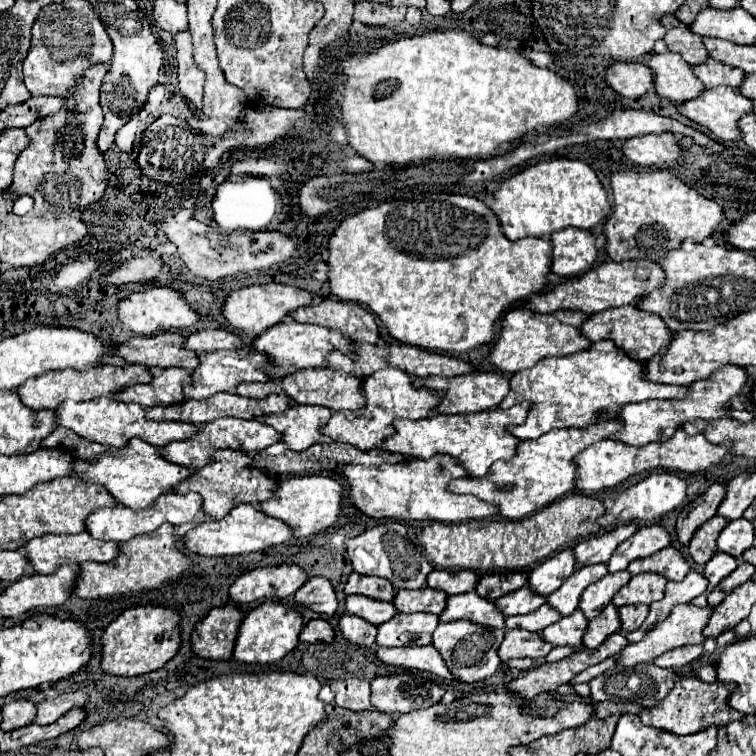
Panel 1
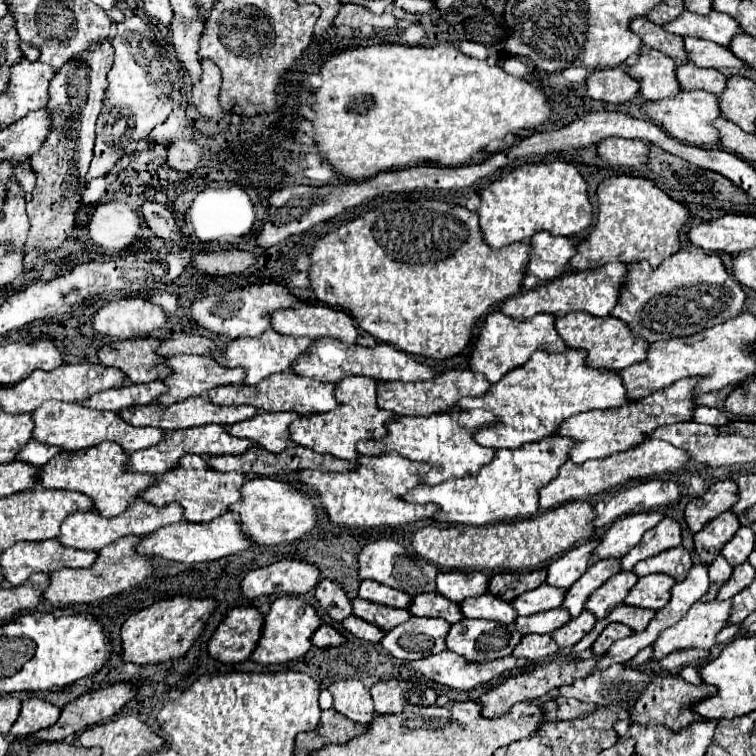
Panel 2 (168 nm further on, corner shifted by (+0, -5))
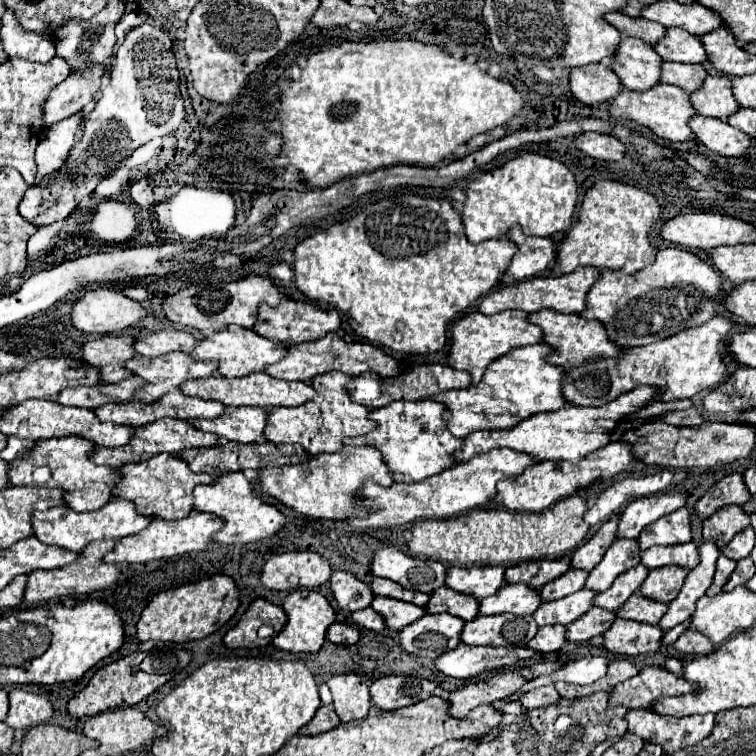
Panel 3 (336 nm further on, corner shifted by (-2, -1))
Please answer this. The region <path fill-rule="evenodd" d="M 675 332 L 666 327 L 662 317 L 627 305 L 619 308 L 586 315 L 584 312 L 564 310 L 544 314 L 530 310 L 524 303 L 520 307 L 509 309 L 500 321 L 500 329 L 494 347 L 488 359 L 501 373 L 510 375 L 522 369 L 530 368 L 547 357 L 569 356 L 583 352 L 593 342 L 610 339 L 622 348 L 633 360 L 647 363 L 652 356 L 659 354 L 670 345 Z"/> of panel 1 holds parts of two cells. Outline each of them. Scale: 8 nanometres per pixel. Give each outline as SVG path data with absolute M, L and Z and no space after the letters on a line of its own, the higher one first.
M525 303L509 309L500 321L497 339L491 353L488 354L489 362L501 373L510 375L535 366L547 357L569 356L583 352L593 344L581 331L581 325L587 322L588 317L589 315L584 312L572 310L538 313L530 310Z
M627 305L619 308L591 314L587 322L581 325L581 331L592 343L600 340L613 340L616 346L622 348L633 360L647 363L652 356L659 354L662 349L670 345L675 332L666 327L662 317L654 315L653 312L646 312L638 308L638 305Z

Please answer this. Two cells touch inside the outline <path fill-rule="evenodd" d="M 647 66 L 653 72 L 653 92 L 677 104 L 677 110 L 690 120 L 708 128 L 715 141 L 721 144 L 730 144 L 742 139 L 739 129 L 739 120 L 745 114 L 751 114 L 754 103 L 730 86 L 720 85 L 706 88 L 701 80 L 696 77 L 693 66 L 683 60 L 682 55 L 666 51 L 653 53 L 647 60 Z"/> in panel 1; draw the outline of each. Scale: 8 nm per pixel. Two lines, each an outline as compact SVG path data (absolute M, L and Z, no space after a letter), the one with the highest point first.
M653 53L646 63L653 72L653 92L659 97L677 104L700 96L707 89L694 74L693 66L678 53Z
M720 85L714 88L707 88L700 96L694 97L683 103L677 103L677 110L690 120L708 128L715 141L721 144L730 144L736 140L742 139L739 129L739 120L745 114L751 114L754 103L750 98L746 98L740 93L740 89L736 90L730 86Z

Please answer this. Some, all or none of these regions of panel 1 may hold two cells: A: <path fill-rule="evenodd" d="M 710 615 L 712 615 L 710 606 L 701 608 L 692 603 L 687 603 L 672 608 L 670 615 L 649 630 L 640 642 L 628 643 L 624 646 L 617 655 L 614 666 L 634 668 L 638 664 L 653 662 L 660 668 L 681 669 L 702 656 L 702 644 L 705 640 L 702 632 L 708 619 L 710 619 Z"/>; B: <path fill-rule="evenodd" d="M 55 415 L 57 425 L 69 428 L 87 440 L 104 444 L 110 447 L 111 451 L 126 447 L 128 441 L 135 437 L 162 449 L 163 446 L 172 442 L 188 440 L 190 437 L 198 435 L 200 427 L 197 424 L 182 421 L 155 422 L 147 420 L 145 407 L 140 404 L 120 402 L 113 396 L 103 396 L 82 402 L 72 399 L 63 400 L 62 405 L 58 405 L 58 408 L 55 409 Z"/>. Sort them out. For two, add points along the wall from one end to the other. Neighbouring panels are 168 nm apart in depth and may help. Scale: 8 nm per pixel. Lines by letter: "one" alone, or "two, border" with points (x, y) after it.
A: two, border (701, 645), (679, 645), (664, 651), (652, 661)
B: one

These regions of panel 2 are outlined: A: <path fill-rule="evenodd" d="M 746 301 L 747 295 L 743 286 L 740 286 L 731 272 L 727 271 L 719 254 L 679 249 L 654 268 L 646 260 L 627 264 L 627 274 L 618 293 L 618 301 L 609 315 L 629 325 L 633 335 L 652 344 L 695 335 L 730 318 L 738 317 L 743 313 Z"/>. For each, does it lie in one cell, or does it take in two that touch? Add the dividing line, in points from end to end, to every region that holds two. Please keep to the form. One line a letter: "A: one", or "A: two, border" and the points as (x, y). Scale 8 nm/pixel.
A: one

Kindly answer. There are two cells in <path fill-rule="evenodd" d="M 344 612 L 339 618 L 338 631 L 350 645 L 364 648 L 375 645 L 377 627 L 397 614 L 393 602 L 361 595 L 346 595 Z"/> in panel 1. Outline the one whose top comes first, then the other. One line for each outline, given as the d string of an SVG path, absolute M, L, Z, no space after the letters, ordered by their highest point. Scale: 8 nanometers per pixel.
M346 595L344 612L351 616L358 616L376 627L397 614L393 602L373 600L361 595Z
M344 613L338 622L339 632L350 645L370 648L375 645L377 627L358 616Z

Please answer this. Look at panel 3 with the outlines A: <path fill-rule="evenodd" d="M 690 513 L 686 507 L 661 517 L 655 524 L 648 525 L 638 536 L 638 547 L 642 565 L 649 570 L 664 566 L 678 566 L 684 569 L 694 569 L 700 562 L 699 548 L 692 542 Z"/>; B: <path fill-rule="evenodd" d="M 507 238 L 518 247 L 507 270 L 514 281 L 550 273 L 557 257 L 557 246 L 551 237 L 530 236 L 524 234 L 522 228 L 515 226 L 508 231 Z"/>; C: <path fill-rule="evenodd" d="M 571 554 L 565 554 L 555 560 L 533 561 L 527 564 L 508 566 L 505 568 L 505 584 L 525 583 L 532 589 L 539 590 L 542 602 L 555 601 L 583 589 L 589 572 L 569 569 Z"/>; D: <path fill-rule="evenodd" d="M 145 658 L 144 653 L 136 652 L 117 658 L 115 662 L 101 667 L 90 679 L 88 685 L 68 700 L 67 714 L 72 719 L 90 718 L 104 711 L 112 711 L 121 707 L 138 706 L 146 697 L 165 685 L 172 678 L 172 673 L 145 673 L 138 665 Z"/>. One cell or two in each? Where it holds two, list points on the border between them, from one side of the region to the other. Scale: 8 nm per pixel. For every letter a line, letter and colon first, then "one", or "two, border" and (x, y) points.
A: two, border (691, 540), (671, 545), (655, 545), (641, 552)
B: one
C: two, border (569, 570), (549, 580), (539, 590)
D: one

